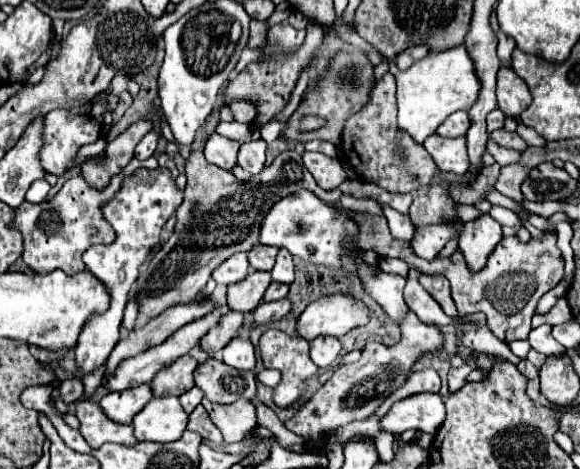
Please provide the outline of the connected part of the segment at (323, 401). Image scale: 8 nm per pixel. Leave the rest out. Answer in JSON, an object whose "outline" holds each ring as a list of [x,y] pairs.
{"outline":[[[409,312],[401,322],[401,340],[393,346],[367,344],[361,360],[353,364],[339,366],[333,376],[313,394],[311,400],[303,402],[291,420],[287,420],[287,430],[299,434],[307,448],[323,448],[331,430],[347,426],[355,420],[371,418],[377,408],[409,378],[413,364],[429,352],[439,352],[445,346],[445,336],[439,328],[419,322],[419,318]]]}

